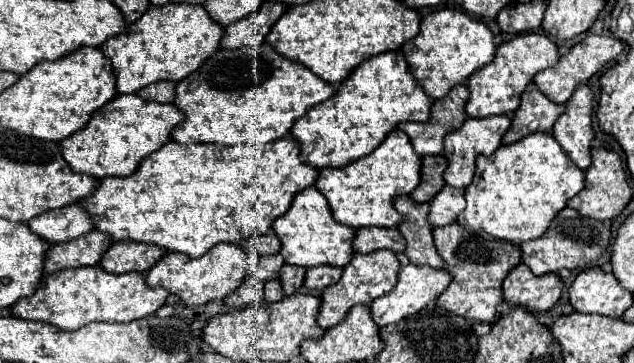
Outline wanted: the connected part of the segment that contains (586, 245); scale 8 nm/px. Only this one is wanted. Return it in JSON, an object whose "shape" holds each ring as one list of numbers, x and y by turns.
{"shape":[[566,207,550,225,550,229,536,241,522,243,524,265,532,269,534,275,558,273,560,269,582,269,590,261,596,261,612,243,612,229,606,221,596,221,576,213,574,209]]}

